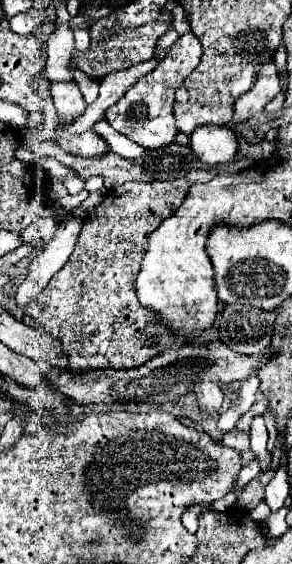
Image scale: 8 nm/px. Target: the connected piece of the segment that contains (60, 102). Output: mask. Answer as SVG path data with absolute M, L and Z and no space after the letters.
M75 80L51 82L51 96L53 96L53 102L57 106L59 120L67 118L67 116L79 118L85 110L85 100L83 100L83 94L81 94Z

